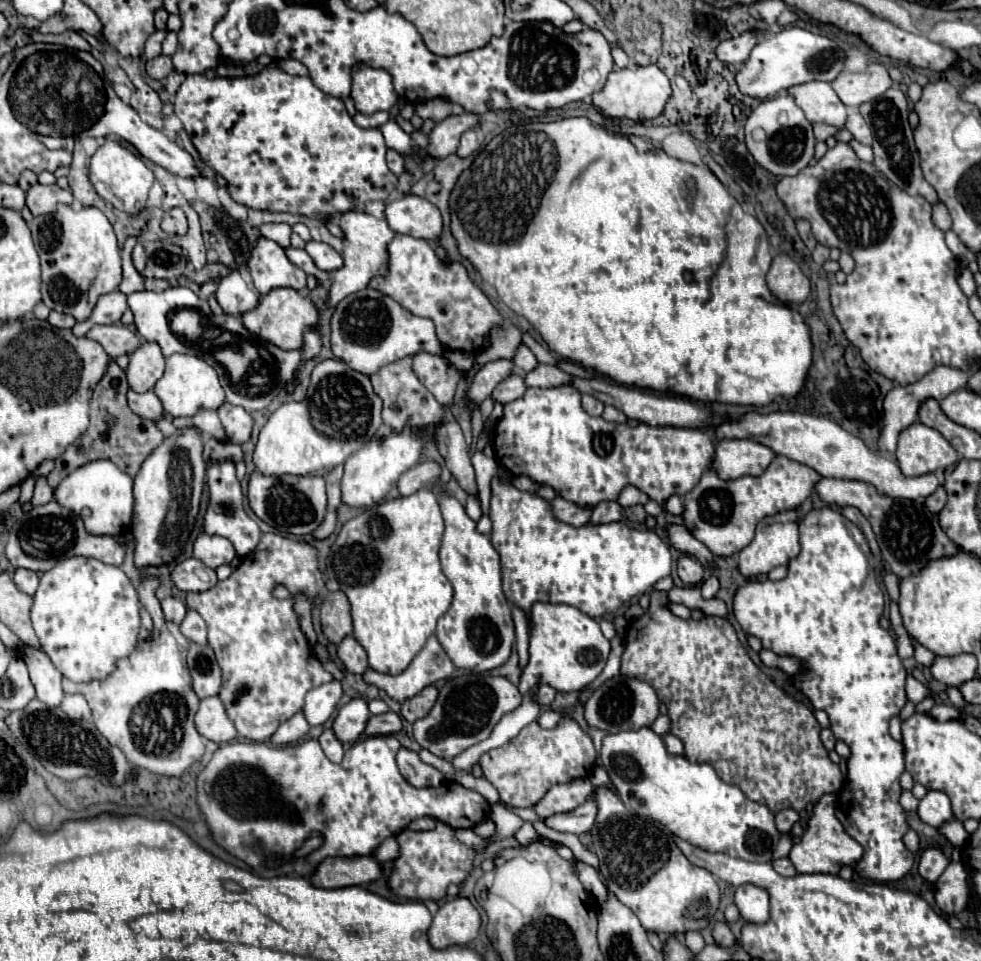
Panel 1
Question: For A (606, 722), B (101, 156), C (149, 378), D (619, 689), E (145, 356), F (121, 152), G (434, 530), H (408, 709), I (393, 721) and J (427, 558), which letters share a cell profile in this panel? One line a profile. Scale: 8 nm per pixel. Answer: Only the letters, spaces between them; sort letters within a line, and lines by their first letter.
A D
B F
C E
G J
H
I

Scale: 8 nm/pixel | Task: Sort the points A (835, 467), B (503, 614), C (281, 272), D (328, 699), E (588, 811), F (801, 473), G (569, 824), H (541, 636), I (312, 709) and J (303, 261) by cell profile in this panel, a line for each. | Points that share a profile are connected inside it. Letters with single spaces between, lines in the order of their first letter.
A
B
C
D I
E G
F
H
J

